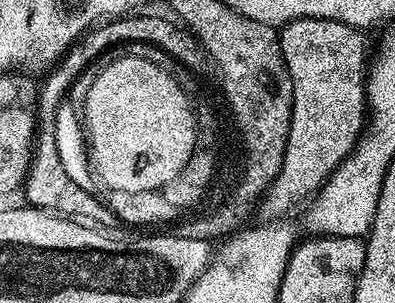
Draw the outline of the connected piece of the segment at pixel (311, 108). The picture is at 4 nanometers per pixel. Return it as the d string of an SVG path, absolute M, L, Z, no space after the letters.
M303 17L288 22L279 30L279 34L282 55L286 59L286 67L292 80L292 122L280 173L259 202L258 209L264 213L272 213L268 215L273 218L284 219L292 215L288 213L294 212L296 208L299 210L305 202L315 198L328 176L350 156L360 134L364 132L366 114L369 112L366 78L370 49L368 53L368 41L364 38L367 36L361 30L346 23L338 23L334 19Z

